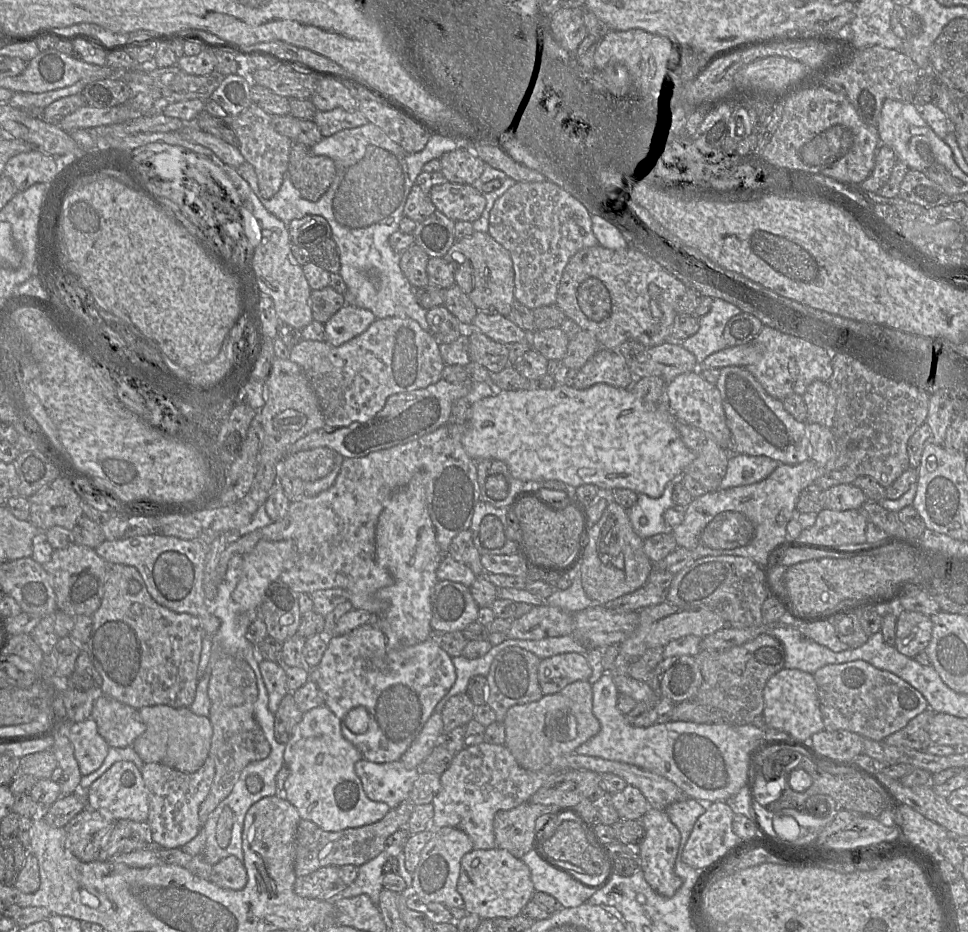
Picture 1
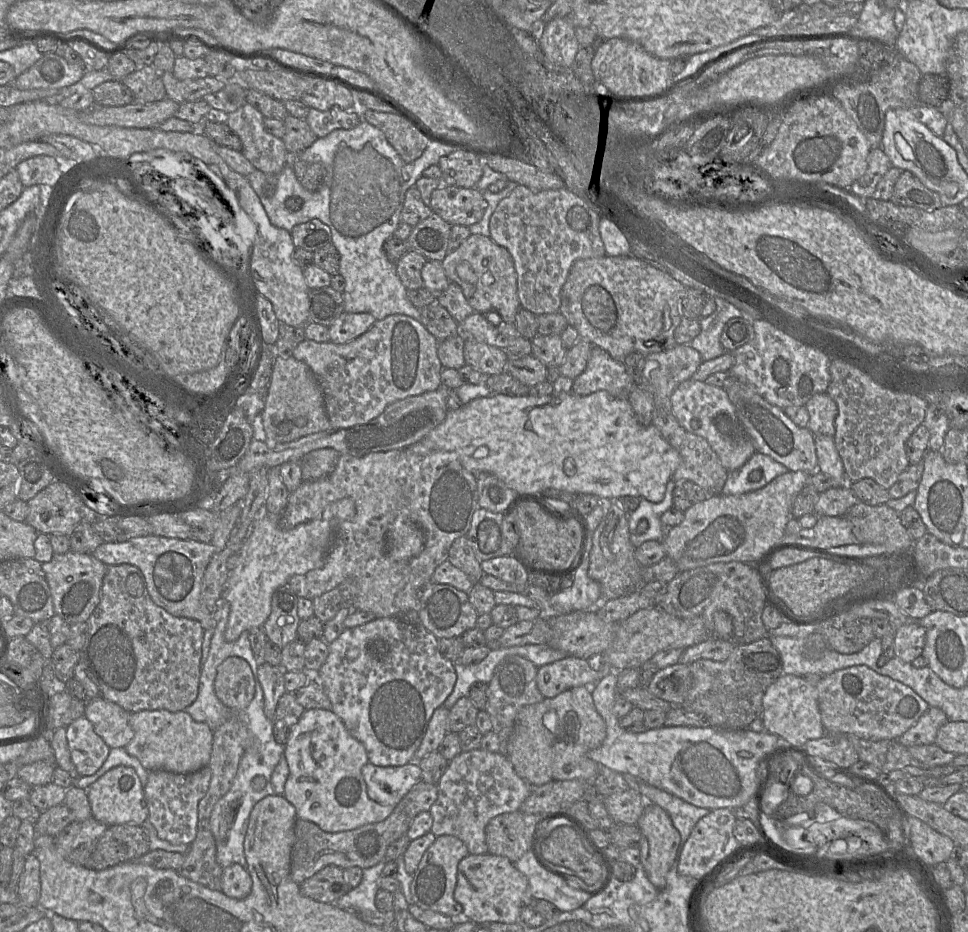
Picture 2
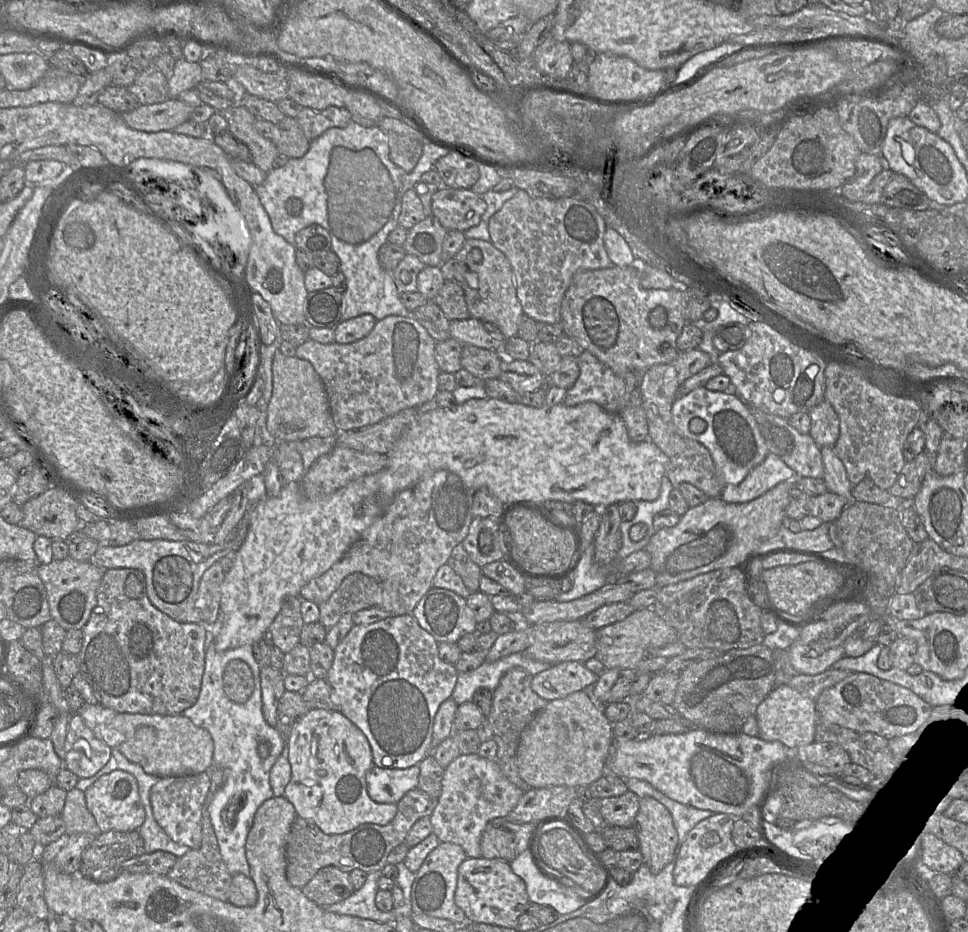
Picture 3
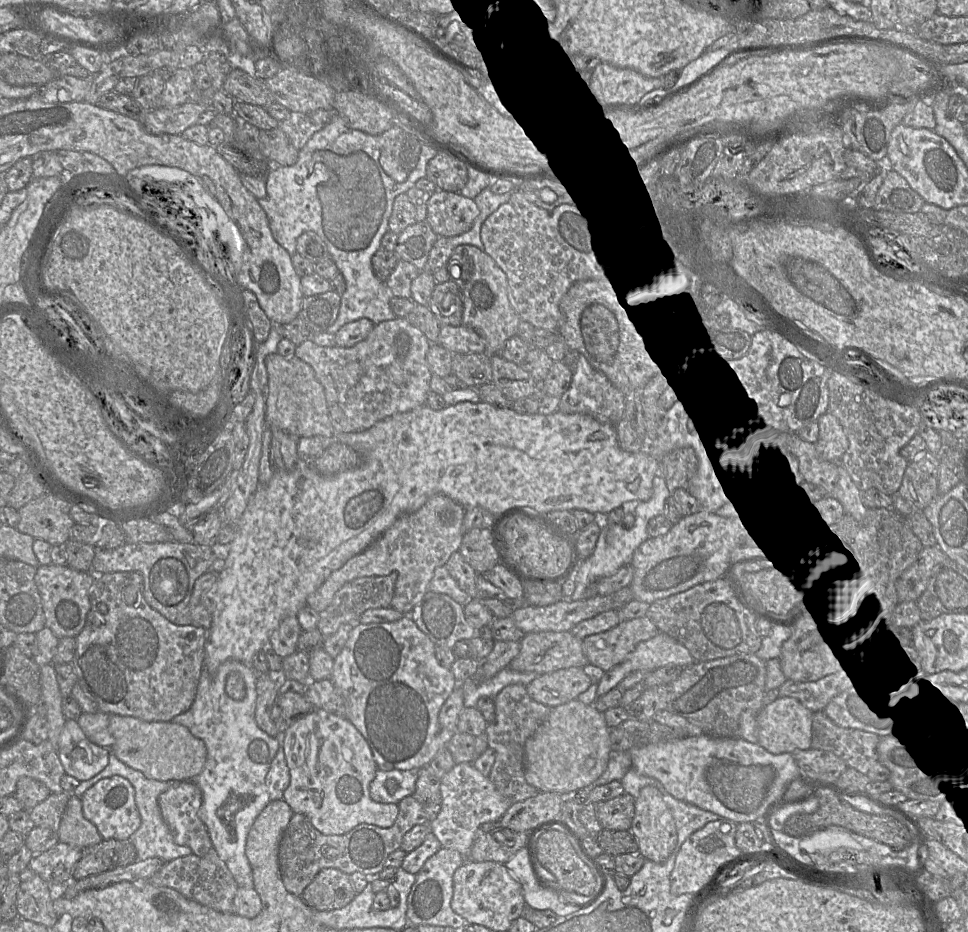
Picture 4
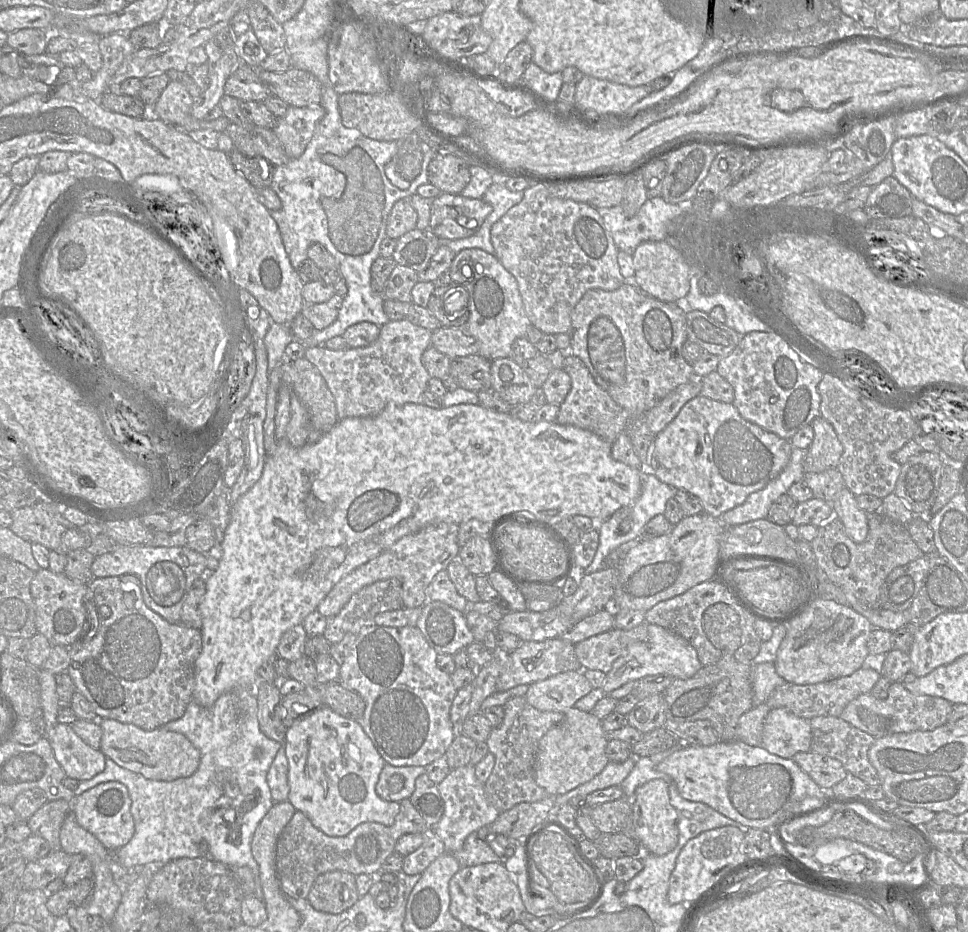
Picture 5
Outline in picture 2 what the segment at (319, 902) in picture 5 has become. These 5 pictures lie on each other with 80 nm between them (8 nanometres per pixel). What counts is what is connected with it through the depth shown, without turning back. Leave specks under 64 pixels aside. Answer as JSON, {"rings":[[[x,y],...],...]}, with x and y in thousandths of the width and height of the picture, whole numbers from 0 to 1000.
{"rings":[[[337,929],[309,950],[314,961],[333,969],[346,969],[364,952],[357,946],[354,932]]]}

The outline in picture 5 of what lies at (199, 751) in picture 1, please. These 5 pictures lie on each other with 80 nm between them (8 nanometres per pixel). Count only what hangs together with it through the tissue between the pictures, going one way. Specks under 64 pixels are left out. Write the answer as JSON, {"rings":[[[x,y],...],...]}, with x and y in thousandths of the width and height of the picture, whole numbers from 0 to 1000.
{"rings":[[[101,770],[105,792],[103,806],[121,821],[154,837],[179,838],[199,832],[207,820],[207,807],[188,788],[162,781],[150,784],[136,777]]]}

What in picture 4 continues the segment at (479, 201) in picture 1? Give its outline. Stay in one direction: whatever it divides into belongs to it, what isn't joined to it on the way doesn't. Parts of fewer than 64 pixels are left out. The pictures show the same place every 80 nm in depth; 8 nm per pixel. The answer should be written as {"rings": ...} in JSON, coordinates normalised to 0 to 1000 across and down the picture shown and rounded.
{"rings":[[[451,203],[442,215],[440,237],[452,253],[468,254],[485,248],[495,229],[490,214]]]}

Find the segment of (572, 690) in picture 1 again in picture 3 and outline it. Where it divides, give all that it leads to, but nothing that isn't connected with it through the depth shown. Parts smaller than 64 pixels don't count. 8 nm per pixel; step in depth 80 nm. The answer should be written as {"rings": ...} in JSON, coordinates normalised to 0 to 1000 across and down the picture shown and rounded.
{"rings":[[[603,741],[567,752],[538,786],[533,808],[538,835],[549,845],[608,844],[627,829],[632,781],[623,759]]]}

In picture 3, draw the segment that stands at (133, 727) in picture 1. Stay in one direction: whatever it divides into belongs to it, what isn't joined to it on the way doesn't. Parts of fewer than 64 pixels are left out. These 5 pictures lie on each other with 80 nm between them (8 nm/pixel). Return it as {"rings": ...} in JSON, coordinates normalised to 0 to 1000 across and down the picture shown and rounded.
{"rings":[[[87,755],[81,766],[99,792],[114,803],[121,803],[129,795],[128,788],[118,780],[120,764],[104,755]]]}

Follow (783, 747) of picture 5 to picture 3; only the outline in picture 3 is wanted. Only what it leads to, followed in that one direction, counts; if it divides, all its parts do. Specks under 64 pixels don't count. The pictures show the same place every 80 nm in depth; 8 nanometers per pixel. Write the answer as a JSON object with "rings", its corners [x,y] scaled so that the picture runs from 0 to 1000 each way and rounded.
{"rings":[[[803,734],[783,758],[780,768],[784,779],[784,792],[804,795],[817,804],[838,798],[842,795],[844,779],[843,752],[824,742],[813,734]]]}

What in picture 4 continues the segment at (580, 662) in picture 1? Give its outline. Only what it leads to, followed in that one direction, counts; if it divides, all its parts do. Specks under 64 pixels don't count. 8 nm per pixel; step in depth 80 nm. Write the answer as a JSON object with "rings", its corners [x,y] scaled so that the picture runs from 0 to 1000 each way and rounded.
{"rings":[[[589,716],[556,725],[544,735],[544,742],[552,752],[574,759],[596,750],[612,734],[601,716]]]}

